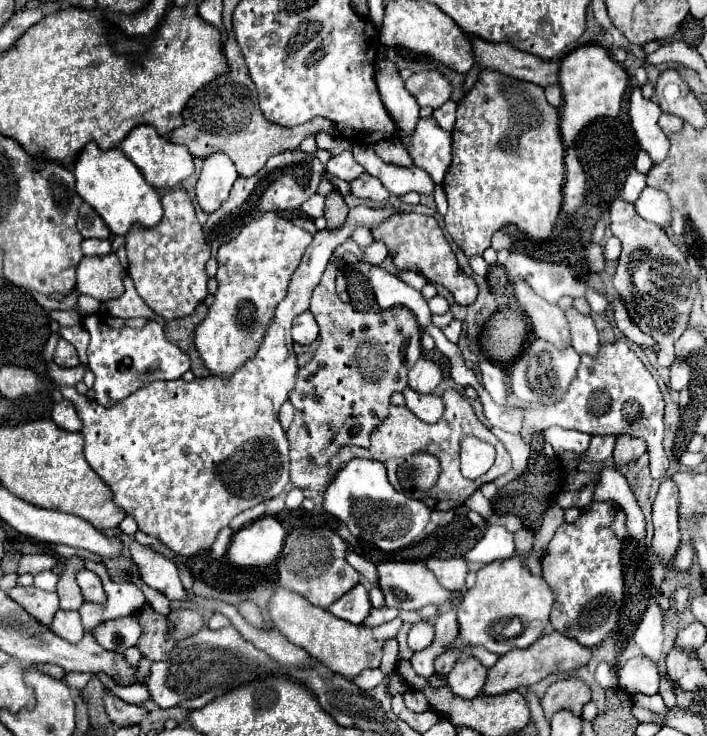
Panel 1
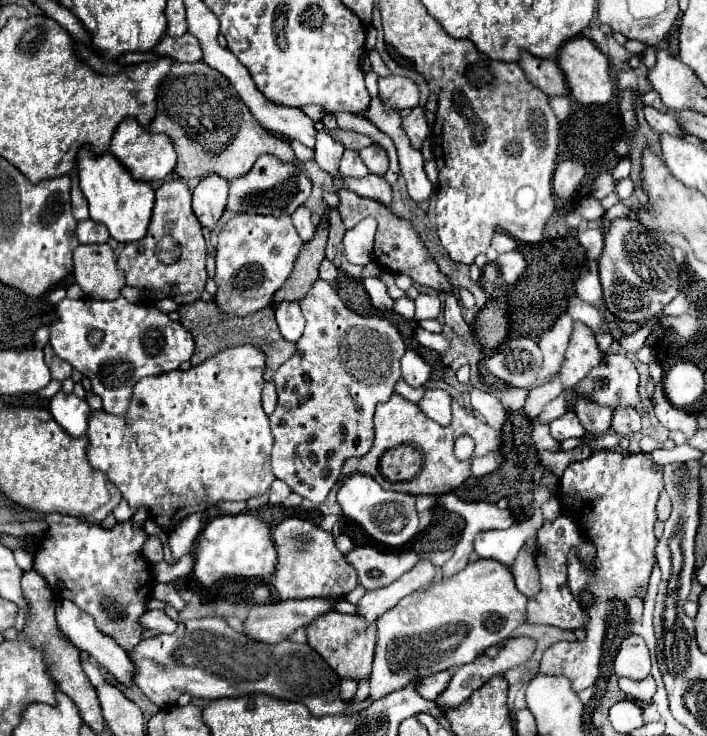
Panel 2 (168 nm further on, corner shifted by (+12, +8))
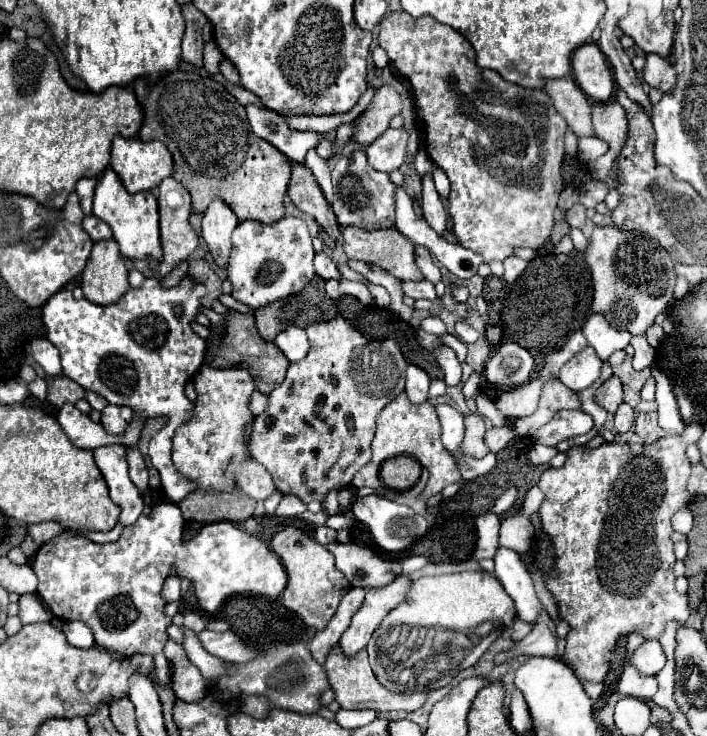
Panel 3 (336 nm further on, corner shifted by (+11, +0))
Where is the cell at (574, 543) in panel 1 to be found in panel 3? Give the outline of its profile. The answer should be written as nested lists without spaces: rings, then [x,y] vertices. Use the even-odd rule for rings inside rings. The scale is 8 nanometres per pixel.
[[[517,619],[517,621],[513,623],[513,635],[511,635],[511,637],[513,637],[515,641],[521,641],[527,633],[531,633],[531,629],[533,629],[533,625],[531,625],[531,623]]]

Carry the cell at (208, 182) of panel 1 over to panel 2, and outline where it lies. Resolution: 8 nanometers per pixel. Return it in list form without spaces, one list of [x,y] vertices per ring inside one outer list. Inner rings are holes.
[[[208,175],[200,179],[198,187],[194,189],[192,209],[202,227],[214,231],[218,221],[224,215],[228,201],[228,181],[218,175]]]

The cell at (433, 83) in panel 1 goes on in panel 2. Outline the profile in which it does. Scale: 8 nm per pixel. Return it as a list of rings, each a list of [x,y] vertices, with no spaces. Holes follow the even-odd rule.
[[[398,75],[380,77],[378,89],[380,89],[378,95],[384,101],[386,109],[402,111],[418,105],[418,87],[408,77],[398,77]]]

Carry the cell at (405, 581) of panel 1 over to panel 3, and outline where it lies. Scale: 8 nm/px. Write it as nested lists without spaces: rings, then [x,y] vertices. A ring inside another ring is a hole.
[[[333,543],[327,545],[327,549],[335,555],[337,569],[349,579],[353,587],[385,587],[393,583],[397,575],[401,575],[401,563],[385,561],[367,547],[357,547],[353,543]]]

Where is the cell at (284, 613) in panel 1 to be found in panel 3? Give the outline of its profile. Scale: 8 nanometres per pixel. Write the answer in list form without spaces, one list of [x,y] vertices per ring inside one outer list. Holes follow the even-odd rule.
[[[335,645],[327,659],[325,659],[325,671],[331,683],[331,689],[335,691],[337,703],[343,709],[375,709],[379,713],[389,713],[389,711],[413,711],[419,709],[427,701],[427,693],[389,693],[373,675],[367,651],[359,651],[355,655],[345,655],[339,645]]]

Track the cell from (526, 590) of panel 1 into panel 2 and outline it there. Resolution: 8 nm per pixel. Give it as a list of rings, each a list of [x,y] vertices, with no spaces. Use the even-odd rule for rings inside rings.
[[[494,559],[468,563],[450,579],[440,579],[424,591],[414,591],[396,607],[378,617],[378,641],[372,667],[372,701],[406,687],[412,677],[428,677],[472,663],[488,647],[502,643],[526,621],[526,595],[522,595],[508,567]]]

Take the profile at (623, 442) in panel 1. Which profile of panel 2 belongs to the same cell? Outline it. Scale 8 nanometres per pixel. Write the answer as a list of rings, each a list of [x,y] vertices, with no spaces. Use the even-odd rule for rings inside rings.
[[[618,407],[612,417],[612,427],[620,437],[630,437],[640,429],[640,413],[634,407]]]

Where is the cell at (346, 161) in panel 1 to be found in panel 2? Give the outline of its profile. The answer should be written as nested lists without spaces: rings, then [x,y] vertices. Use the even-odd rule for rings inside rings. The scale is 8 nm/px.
[[[344,151],[342,155],[342,161],[340,161],[340,167],[338,167],[340,175],[342,177],[354,177],[354,179],[360,179],[364,175],[370,175],[368,167],[362,163],[358,151]]]

